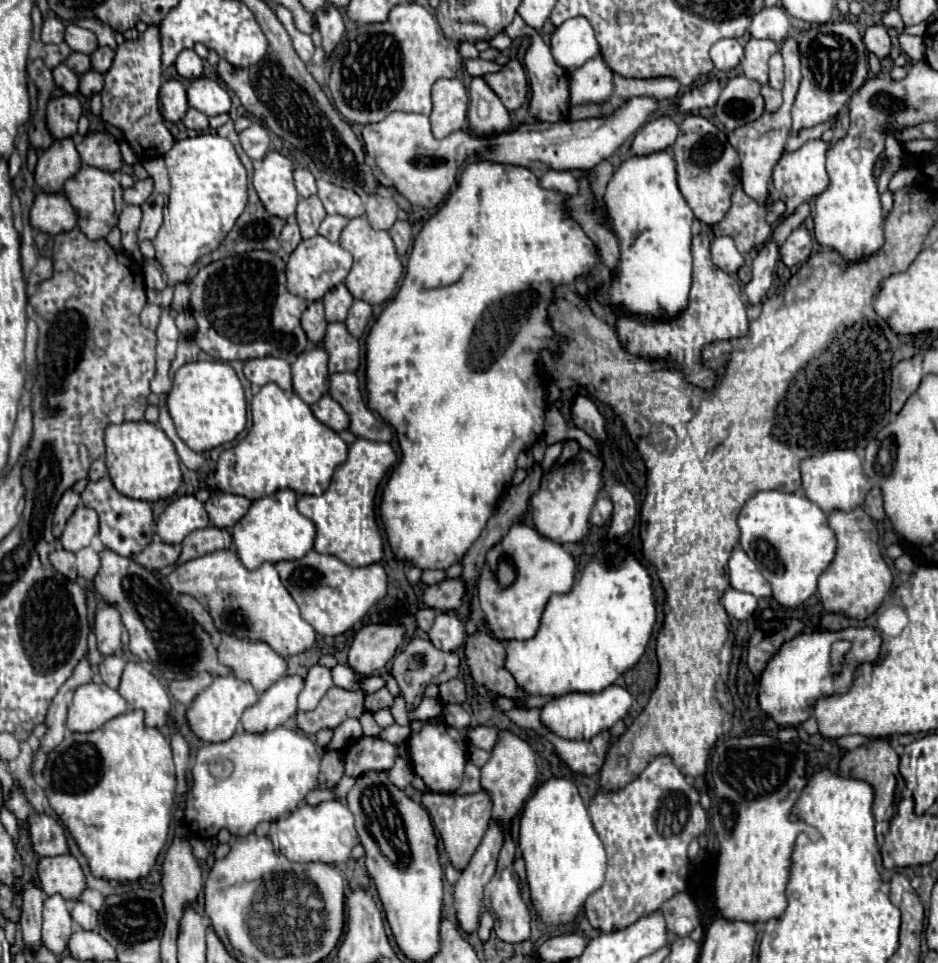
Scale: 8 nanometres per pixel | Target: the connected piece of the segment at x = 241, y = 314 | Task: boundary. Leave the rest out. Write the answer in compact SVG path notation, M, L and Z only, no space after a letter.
M252 250L200 268L190 280L190 310L196 320L194 342L214 360L276 356L294 362L308 348L300 326L306 300L286 290L286 262L270 250Z

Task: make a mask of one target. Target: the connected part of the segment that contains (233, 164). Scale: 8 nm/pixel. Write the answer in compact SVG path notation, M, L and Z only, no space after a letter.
M200 134L178 140L164 154L170 174L170 200L166 204L164 224L154 238L156 260L162 264L168 286L184 282L194 262L202 256L202 248L212 252L232 230L236 218L248 204L248 178L232 142L218 134Z

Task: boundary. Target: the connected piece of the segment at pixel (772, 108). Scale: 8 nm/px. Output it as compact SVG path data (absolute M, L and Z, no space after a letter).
M768 84L762 86L762 96L766 100L766 112L776 112L780 108L780 102L782 102L782 94L774 88L770 88Z

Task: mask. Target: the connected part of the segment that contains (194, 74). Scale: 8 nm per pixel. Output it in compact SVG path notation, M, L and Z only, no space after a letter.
M184 50L178 58L176 58L176 70L182 78L200 78L202 76L202 68L204 68L204 62L202 58L194 52L194 50Z

